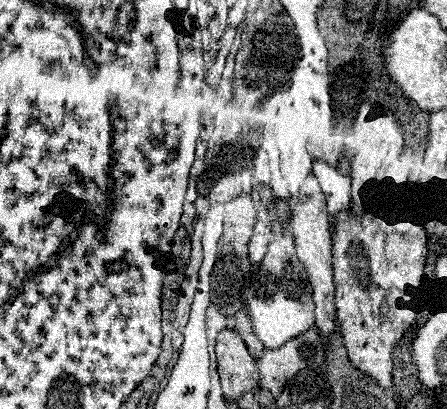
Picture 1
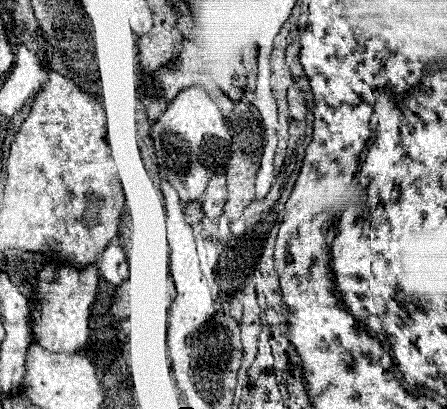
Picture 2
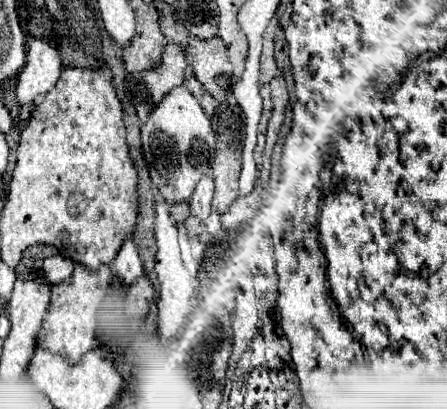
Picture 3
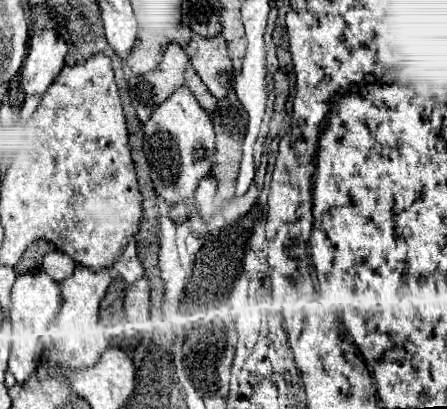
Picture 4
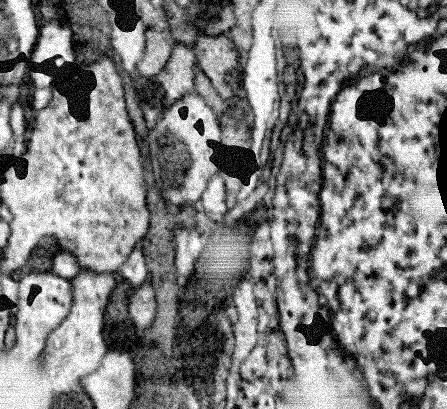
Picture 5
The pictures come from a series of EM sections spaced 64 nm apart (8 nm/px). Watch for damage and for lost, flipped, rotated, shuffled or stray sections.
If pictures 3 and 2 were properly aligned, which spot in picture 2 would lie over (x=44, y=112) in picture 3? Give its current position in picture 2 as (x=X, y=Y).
(x=36, y=119)

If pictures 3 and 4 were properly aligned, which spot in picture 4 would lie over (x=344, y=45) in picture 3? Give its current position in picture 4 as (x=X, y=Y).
(x=341, y=41)

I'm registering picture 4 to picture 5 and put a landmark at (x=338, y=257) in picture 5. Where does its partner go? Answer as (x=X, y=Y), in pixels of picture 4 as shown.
(x=333, y=258)

